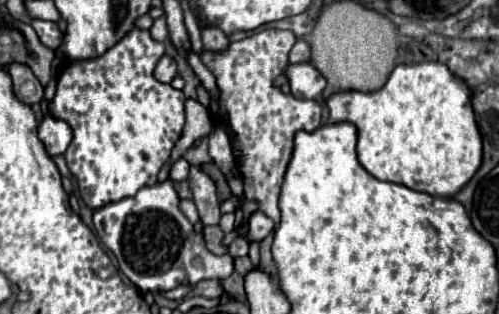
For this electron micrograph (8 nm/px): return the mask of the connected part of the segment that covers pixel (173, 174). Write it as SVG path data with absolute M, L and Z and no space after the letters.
M180 158L180 160L176 160L176 162L172 164L172 168L170 168L170 178L172 178L172 180L186 180L186 178L188 178L188 170L190 170L190 164L188 164L184 158Z

